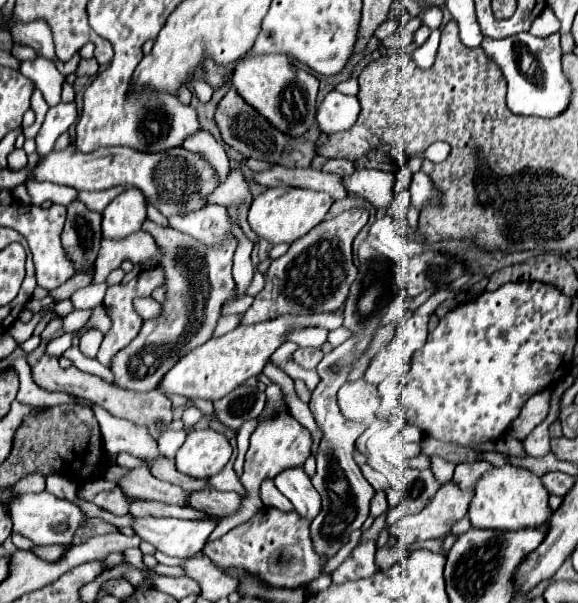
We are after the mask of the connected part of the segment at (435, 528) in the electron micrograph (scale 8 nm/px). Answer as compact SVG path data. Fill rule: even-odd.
M448 481L448 483L444 483L440 487L440 491L436 493L436 497L432 499L432 503L424 511L420 511L418 515L408 515L408 517L396 521L394 525L388 527L388 533L396 541L400 541L402 545L412 545L416 541L428 541L428 539L440 539L440 537L444 537L444 535L450 533L450 529L452 529L452 525L456 521L460 521L462 517L468 515L468 503L470 503L470 499L472 499L472 489L462 491L452 481Z

